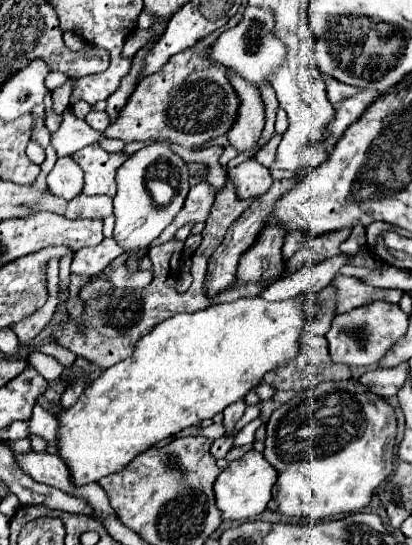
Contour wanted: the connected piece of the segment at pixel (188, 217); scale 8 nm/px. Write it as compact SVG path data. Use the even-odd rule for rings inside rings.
M208 183L194 185L190 195L186 197L182 213L176 215L174 223L170 223L170 227L166 227L166 231L162 231L162 235L154 243L150 243L150 247L170 241L174 237L174 233L186 223L194 223L194 225L196 223L204 223L208 219L208 215L210 215L212 203L214 203L214 191L210 189L210 185Z

